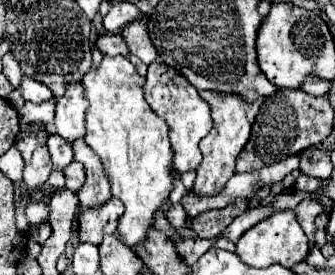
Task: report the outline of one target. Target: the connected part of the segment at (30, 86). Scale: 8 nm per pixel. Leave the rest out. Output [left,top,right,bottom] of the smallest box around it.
[20,77,54,103]

